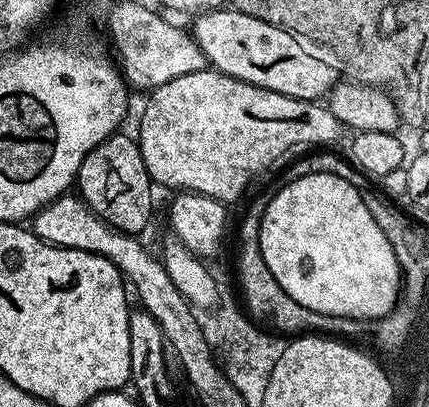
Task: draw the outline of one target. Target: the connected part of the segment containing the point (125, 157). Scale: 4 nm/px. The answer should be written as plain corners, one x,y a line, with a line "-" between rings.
122,133
111,134
108,140
104,140
96,148
92,148
88,156
84,156
78,169
76,190
82,201
90,205
92,212
96,212
96,216
100,216
108,225
115,226
117,230
122,230
125,234
138,236
150,222
150,213
154,210
154,194
150,191
152,189
150,173
144,164
144,156
140,152
137,141
131,135
129,138
128,135

